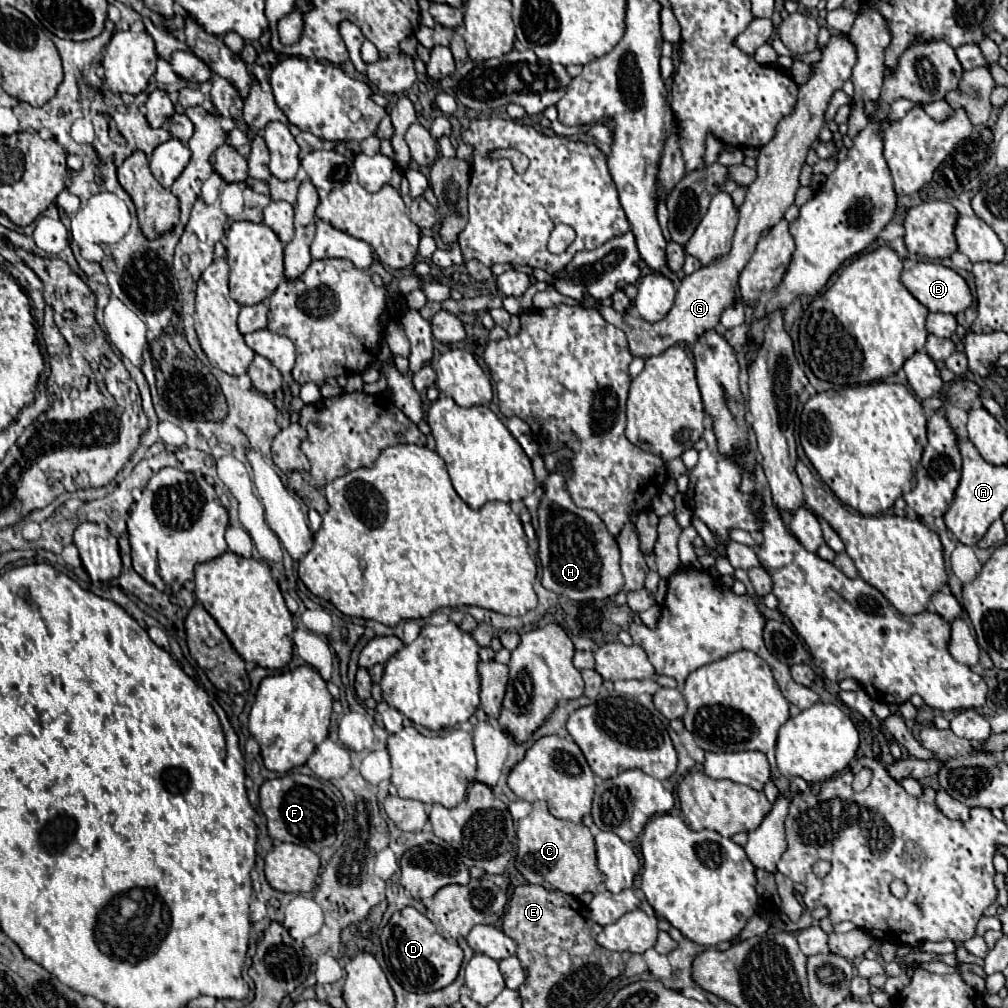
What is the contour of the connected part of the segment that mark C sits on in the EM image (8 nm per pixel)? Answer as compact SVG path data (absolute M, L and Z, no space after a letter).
M536 801L528 817L518 821L516 829L518 853L516 869L532 885L542 885L548 891L562 891L568 895L582 895L586 891L596 891L604 875L596 867L596 849L590 829L582 823L562 821L548 813L546 803Z

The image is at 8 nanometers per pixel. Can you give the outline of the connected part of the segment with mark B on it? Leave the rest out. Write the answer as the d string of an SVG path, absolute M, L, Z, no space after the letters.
M928 261L916 263L912 269L902 271L902 283L928 311L942 311L956 315L972 305L972 291L968 283L954 269L944 267L940 263L928 263Z

